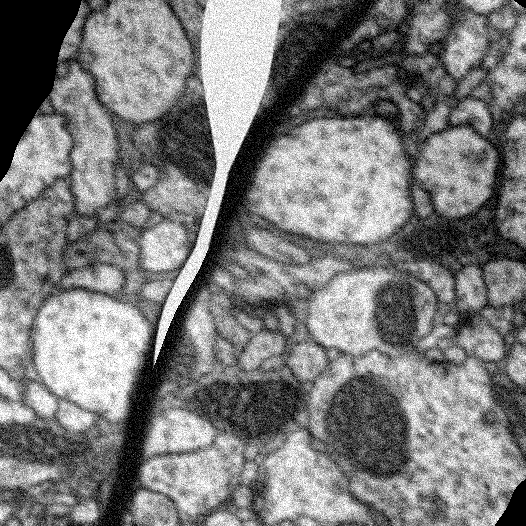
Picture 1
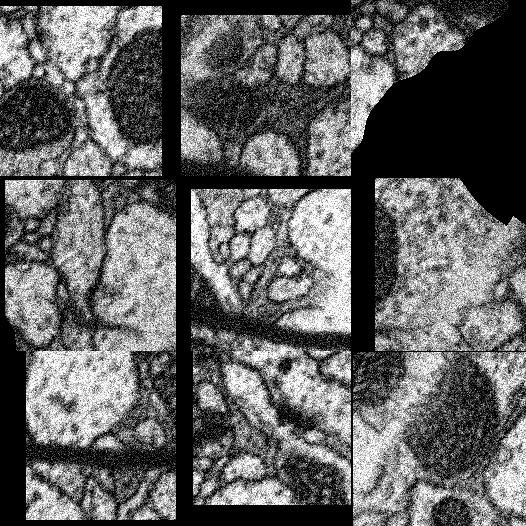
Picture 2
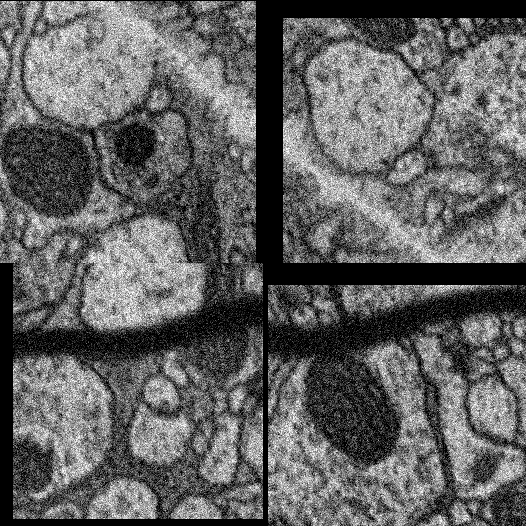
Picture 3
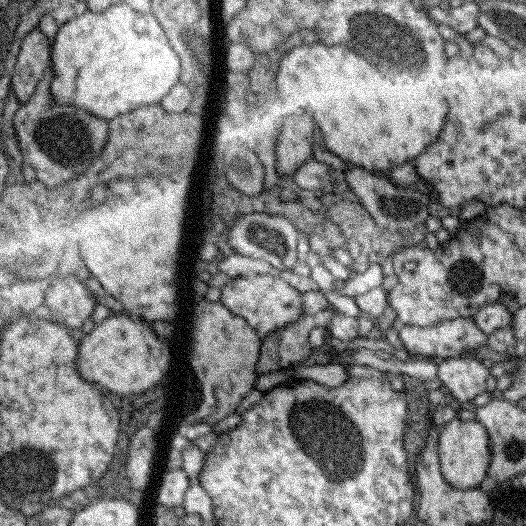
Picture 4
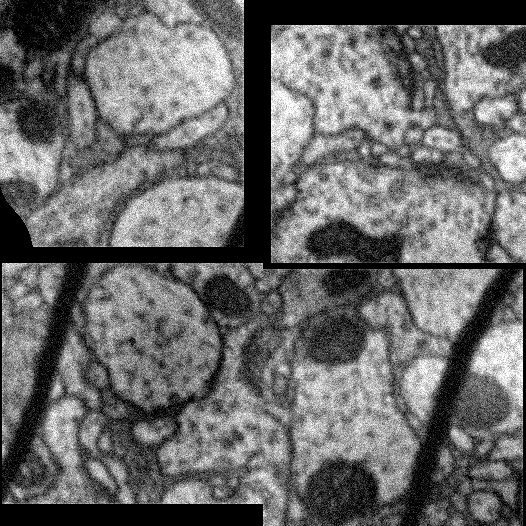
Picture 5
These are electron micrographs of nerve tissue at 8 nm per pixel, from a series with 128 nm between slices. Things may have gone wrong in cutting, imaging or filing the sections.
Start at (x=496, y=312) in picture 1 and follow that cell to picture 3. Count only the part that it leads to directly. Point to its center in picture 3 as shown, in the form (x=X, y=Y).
(x=201, y=443)

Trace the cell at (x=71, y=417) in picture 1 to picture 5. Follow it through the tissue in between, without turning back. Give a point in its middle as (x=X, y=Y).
(x=153, y=432)

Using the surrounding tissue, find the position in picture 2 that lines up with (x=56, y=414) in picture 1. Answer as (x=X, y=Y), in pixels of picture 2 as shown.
(x=210, y=467)

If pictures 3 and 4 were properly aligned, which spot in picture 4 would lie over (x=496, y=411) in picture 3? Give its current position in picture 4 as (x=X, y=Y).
(x=470, y=450)

